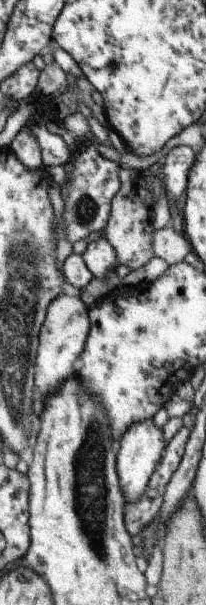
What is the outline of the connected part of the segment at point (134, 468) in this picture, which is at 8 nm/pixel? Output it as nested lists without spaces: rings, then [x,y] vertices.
[[[152,419],[135,421],[120,435],[117,441],[115,471],[117,471],[117,479],[125,505],[135,503],[143,495],[145,485],[147,485],[149,477],[151,477],[161,459],[161,453],[163,453],[166,445],[165,442],[161,429],[155,427]]]

